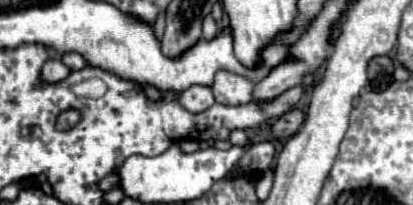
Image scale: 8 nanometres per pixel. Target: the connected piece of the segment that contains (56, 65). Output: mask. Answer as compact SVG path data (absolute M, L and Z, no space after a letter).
M50 58L50 60L44 64L44 68L42 68L42 78L44 78L46 82L60 82L60 80L64 80L68 74L70 74L70 68L64 66L60 60L52 60L52 58Z

